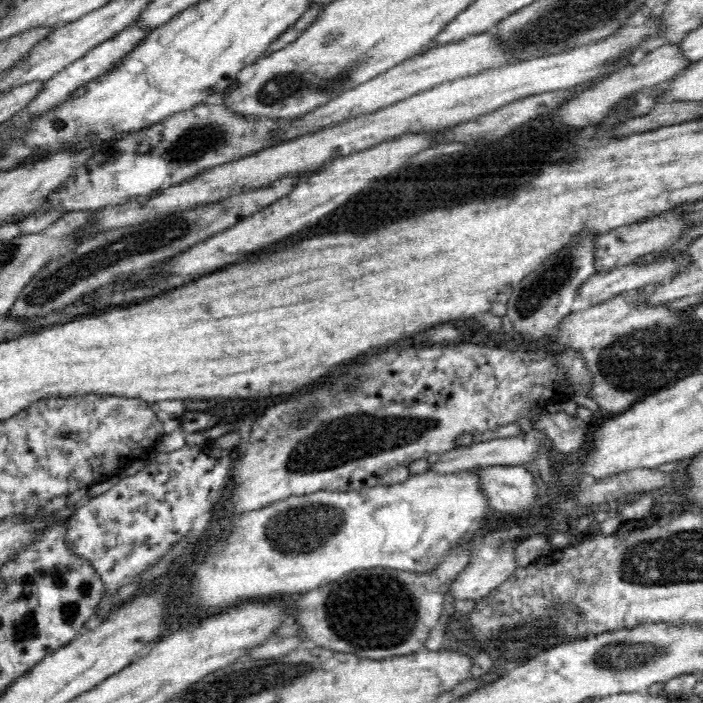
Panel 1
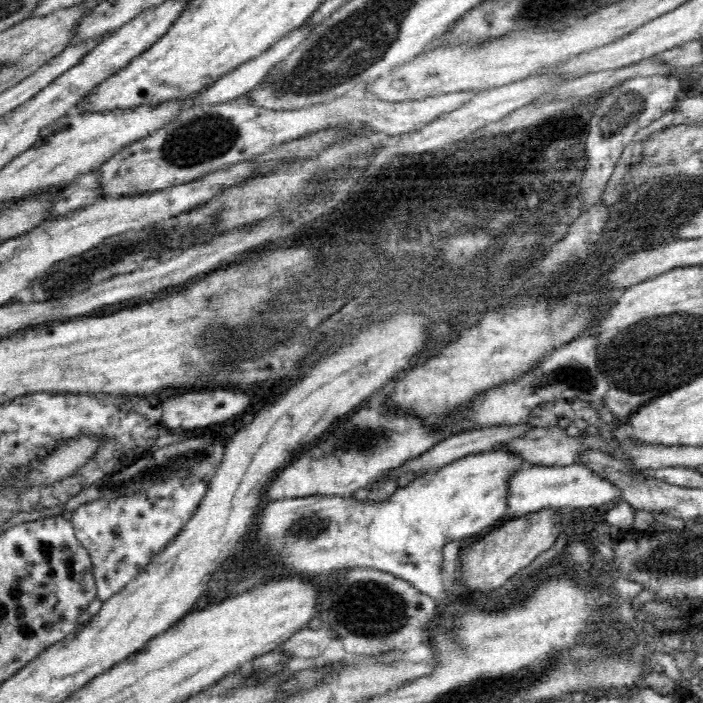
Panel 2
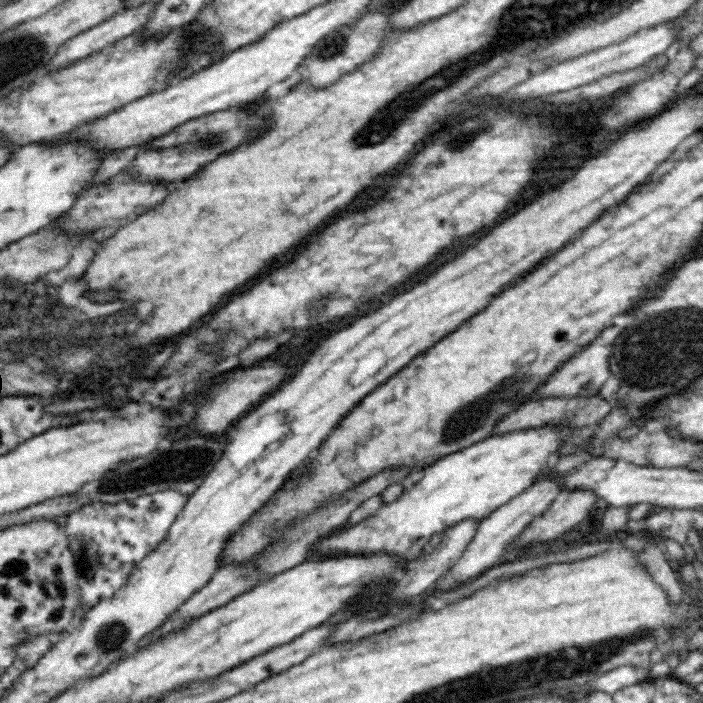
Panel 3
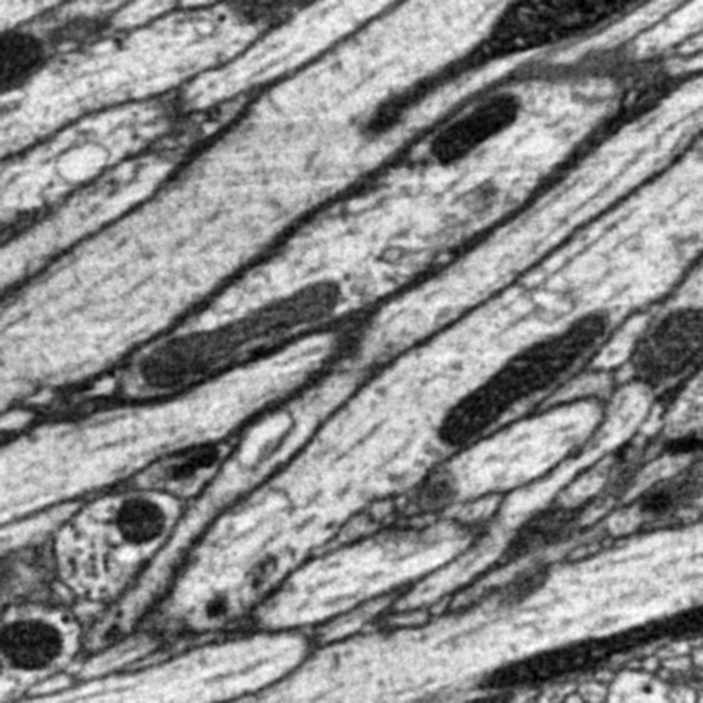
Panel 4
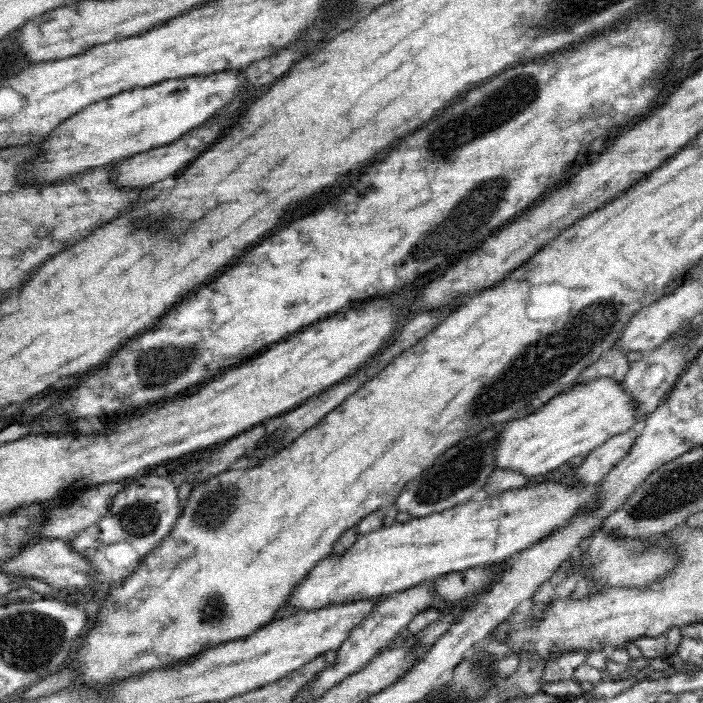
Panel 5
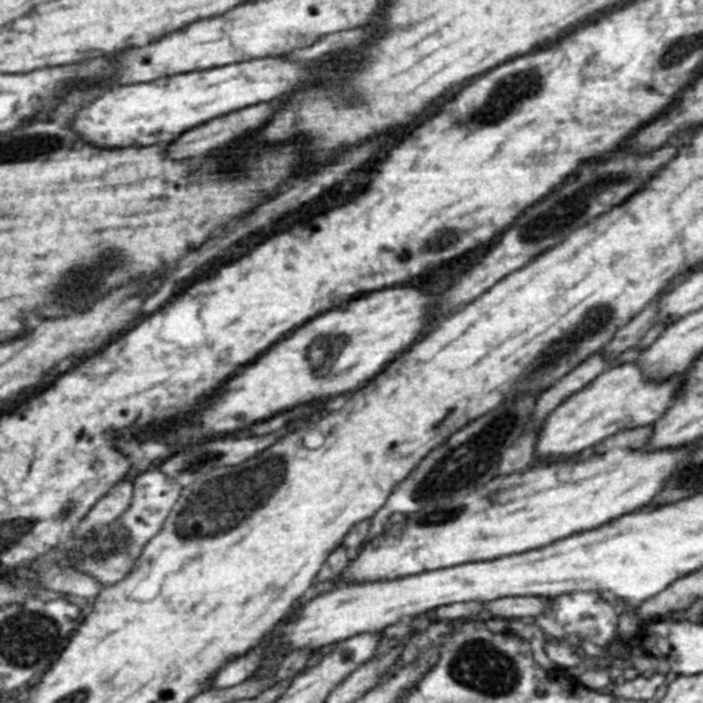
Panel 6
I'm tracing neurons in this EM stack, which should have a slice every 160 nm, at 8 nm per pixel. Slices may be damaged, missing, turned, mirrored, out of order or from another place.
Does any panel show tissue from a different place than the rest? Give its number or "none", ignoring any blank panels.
none

